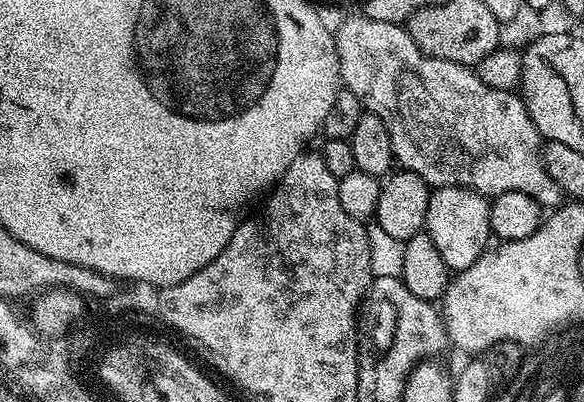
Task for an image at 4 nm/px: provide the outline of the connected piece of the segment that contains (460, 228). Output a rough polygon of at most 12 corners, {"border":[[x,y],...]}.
{"border":[[437,187],[424,230],[447,270],[468,268],[491,241],[490,202]]}

